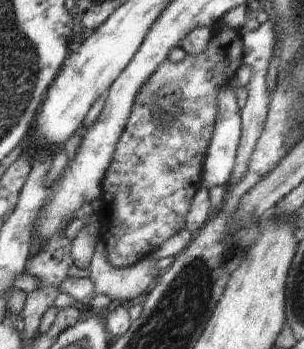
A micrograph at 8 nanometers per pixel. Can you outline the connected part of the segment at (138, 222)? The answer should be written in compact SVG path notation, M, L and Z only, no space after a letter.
M221 24L213 27L212 36L210 37L208 46L196 54L187 53L186 57L180 62L171 63L168 59L165 60L157 69L147 78L143 83L141 89L135 96L131 113L120 135L119 141L114 145L114 156L111 160L110 166L106 171L102 185L101 205L100 211L102 218L100 222L100 237L103 241L106 251L107 261L116 268L131 267L134 263L141 261L143 258L149 256L156 248L158 248L165 240L173 237L177 232L180 232L186 227L186 215L190 210L191 202L200 188L202 182L202 171L204 168L204 161L206 160L207 150L212 138L213 128L216 122L218 112L218 91L222 86L229 86L230 81L236 77L238 67L243 64L243 50L242 50L242 36L238 30L233 29L230 25Z

